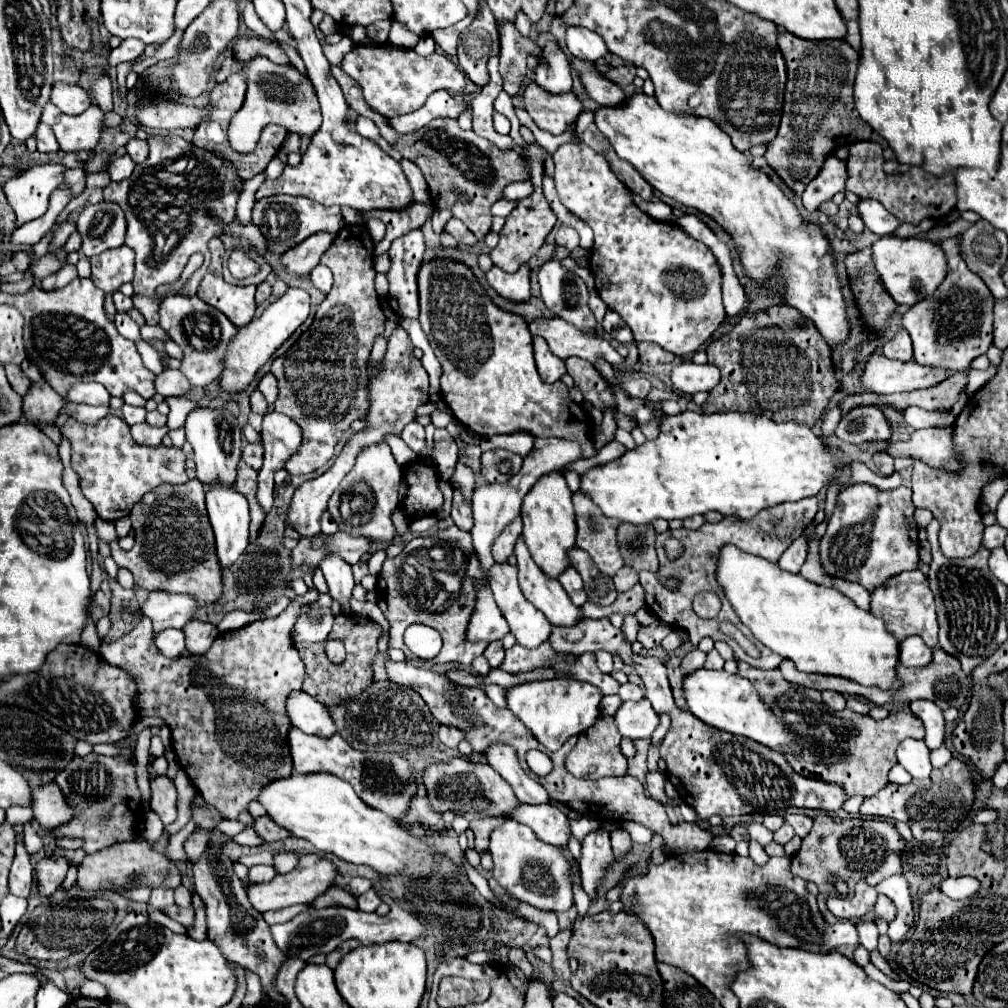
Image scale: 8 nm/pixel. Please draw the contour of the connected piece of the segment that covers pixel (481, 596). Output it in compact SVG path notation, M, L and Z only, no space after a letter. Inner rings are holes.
M489 584L481 586L477 592L477 604L475 612L471 616L471 626L467 630L467 636L471 640L501 640L509 632L507 620L499 612Z

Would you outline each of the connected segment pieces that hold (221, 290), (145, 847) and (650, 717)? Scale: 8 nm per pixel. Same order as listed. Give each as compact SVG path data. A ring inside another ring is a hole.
M219 238L209 240L211 250L211 266L205 274L205 278L199 284L197 296L221 310L235 326L245 326L251 322L253 312L257 310L257 302L253 296L255 286L231 286L221 276L221 264L219 256L225 252Z
M143 836L135 838L135 842L121 842L115 846L109 846L107 850L95 852L91 856L85 856L85 860L79 864L79 876L77 882L83 890L97 890L97 888L109 888L109 886L123 886L133 888L137 884L155 888L177 888L181 884L181 872L165 854L157 852L147 844Z
M647 700L623 702L613 716L619 732L631 740L651 736L659 724L659 716Z

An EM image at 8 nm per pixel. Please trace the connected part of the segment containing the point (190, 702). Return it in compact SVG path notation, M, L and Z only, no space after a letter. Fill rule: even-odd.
M309 588L305 596L293 598L281 616L219 634L209 652L201 656L165 658L163 654L159 654L157 646L151 640L153 630L149 618L141 618L135 628L123 638L111 642L101 640L99 654L109 664L123 668L135 678L141 692L137 702L139 714L159 716L169 724L179 766L183 766L205 802L213 804L227 820L239 820L247 826L253 826L255 818L247 810L249 802L259 796L263 784L287 778L293 770L291 754L287 750L287 730L291 728L291 720L287 720L285 702L291 692L301 688L305 678L305 664L301 662L299 652L293 646L291 630L301 610L313 606L317 598L317 590Z

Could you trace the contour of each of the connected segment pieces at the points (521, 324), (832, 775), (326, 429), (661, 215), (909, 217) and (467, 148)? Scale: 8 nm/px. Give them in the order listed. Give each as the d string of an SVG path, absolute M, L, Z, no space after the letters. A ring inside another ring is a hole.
M433 260L423 264L419 270L419 298L421 298L421 316L419 322L429 338L429 344L443 366L441 376L441 396L443 402L451 408L453 416L463 422L481 438L495 434L513 434L529 432L535 438L563 438L575 440L583 446L583 456L591 458L599 450L591 438L591 418L579 404L569 398L569 388L559 380L555 384L545 384L535 368L533 344L527 322L511 312L499 310L483 292L473 272L465 264L449 260Z
M739 662L739 674L753 682L757 692L761 694L763 702L771 706L771 710L785 718L797 732L801 740L805 740L805 746L799 756L787 754L787 762L793 766L795 772L799 772L805 778L823 780L829 784L843 786L845 794L851 796L873 796L883 786L887 786L887 772L891 766L897 764L895 750L899 742L905 738L917 738L921 740L925 736L925 728L911 712L893 712L885 720L873 720L871 716L855 714L851 710L833 712L829 710L823 700L821 692L811 688L801 688L795 684L789 684L781 672L775 670L759 670L745 662Z
M365 224L359 226L345 226L333 240L331 248L323 254L321 264L329 266L329 270L335 276L333 290L327 294L327 298L319 304L319 310L315 314L313 324L307 332L299 336L299 340L279 358L271 364L271 374L277 378L279 396L275 402L277 412L287 414L293 418L301 432L303 442L291 458L285 462L285 470L289 474L311 474L317 468L325 466L335 456L335 446L345 430L349 430L351 422L361 420L367 416L367 360L373 348L373 342L377 336L385 332L385 314L379 306L379 298L375 292L375 268L373 268L373 240L365 228Z
M633 194L633 202L635 202L635 206L641 210L641 212L645 212L645 214L649 214L653 220L665 220L665 218L671 218L673 216L673 212L671 212L671 208L667 206L667 204L663 204L661 200L659 202L639 202L639 198Z
M855 142L849 146L849 180L847 190L855 192L861 198L871 198L881 202L893 216L897 216L901 222L919 224L923 218L943 218L955 208L955 176L951 172L935 178L927 174L923 168L911 168L903 176L885 174L883 172L883 154L881 146L877 142Z
M331 68L335 80L343 88L343 94L347 98L349 108L355 114L371 118L377 128L381 130L381 136L407 160L415 162L429 186L429 194L435 208L445 208L451 212L453 218L461 220L479 240L487 236L491 230L491 206L503 198L503 188L511 182L525 182L529 180L529 170L523 162L523 158L511 150L503 152L495 148L485 138L479 138L473 130L461 130L457 120L451 118L437 118L431 122L427 132L415 132L415 140L411 136L411 142L405 142L405 136L397 134L389 124L387 118L381 114L375 114L363 100L359 84L343 74L341 68Z

